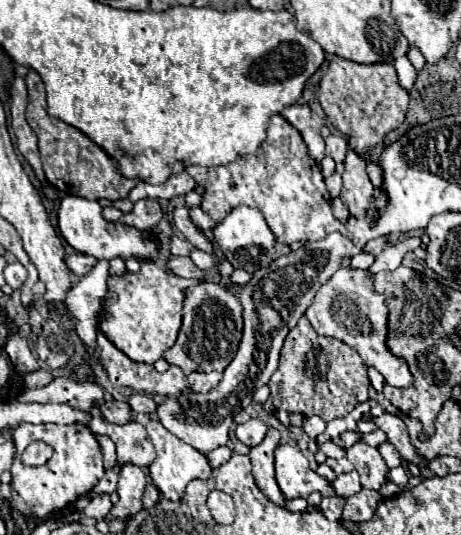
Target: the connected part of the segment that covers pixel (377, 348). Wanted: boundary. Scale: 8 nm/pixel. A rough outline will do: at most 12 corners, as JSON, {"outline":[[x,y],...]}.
{"outline":[[349,259],[305,315],[393,387],[413,383],[385,349],[385,297]]}

